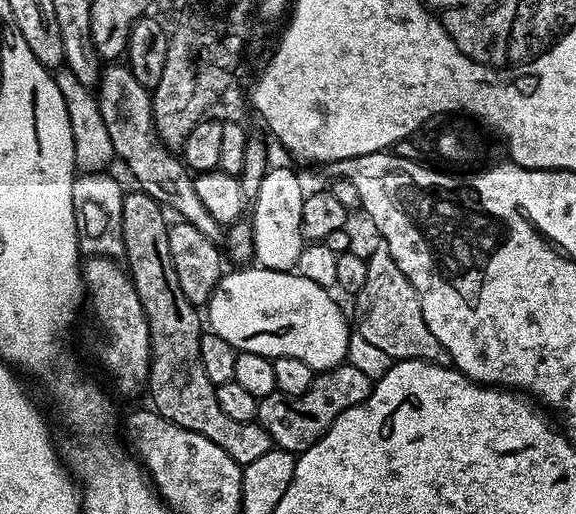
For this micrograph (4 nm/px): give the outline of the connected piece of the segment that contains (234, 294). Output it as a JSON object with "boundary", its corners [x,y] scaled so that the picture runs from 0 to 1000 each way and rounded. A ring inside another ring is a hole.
{"boundary":[[[429,518],[389,531],[358,593],[356,615],[365,644],[391,660],[411,685],[453,689],[464,698],[505,695],[531,704],[550,728],[582,718],[602,698],[609,638],[578,574],[514,529]]]}

